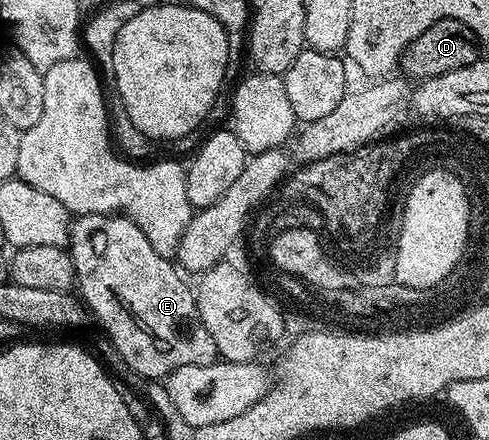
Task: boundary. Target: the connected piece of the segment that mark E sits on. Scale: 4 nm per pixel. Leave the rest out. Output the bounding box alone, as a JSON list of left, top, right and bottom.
[70,214,217,382]

